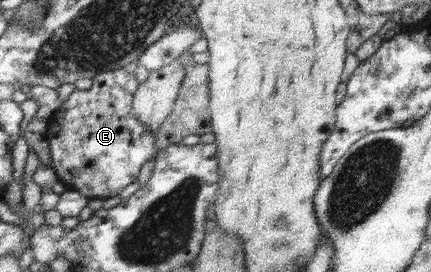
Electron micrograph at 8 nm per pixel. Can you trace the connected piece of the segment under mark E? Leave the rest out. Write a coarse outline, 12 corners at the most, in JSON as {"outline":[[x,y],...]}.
{"outline":[[124,66],[47,120],[48,168],[107,199],[156,157]]}

